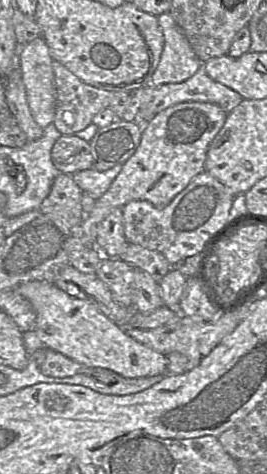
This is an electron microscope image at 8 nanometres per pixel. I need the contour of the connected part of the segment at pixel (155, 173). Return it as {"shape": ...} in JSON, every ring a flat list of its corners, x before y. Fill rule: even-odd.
{"shape":[[182,102,156,114,143,126,141,141,135,153,122,165,120,173,108,190,98,198,81,222,82,240,96,248,98,225,115,208,135,200,148,201,164,207,180,193,193,177,204,170,208,147,225,123,226,113,216,104]]}

